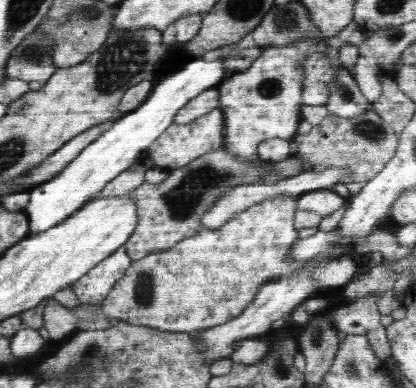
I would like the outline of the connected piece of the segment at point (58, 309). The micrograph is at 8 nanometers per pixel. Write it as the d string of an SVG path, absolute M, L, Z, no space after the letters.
M48 297L48 306L44 308L43 319L46 330L53 340L70 338L77 330L78 317L59 302Z

